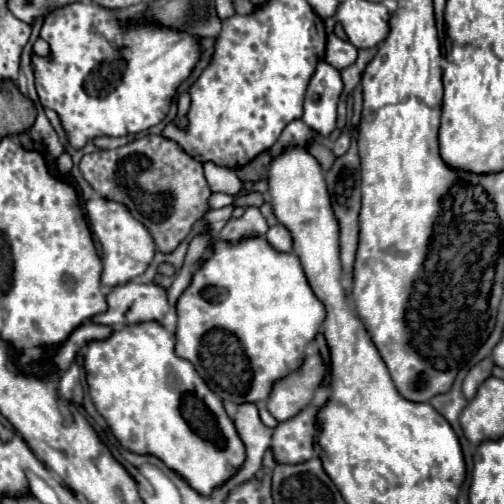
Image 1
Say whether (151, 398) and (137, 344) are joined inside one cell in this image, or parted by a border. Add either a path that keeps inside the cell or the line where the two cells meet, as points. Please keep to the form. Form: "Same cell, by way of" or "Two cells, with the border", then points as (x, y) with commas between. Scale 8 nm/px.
Same cell, by way of (161, 375)

